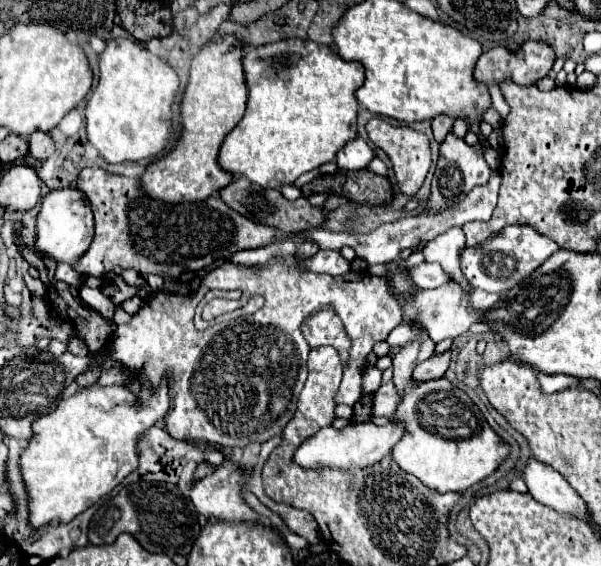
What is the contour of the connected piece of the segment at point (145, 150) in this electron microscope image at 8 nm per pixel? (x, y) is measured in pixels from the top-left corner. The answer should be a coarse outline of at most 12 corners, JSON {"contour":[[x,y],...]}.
{"contour":[[131,38],[99,54],[87,140],[109,164],[161,152],[175,70]]}

